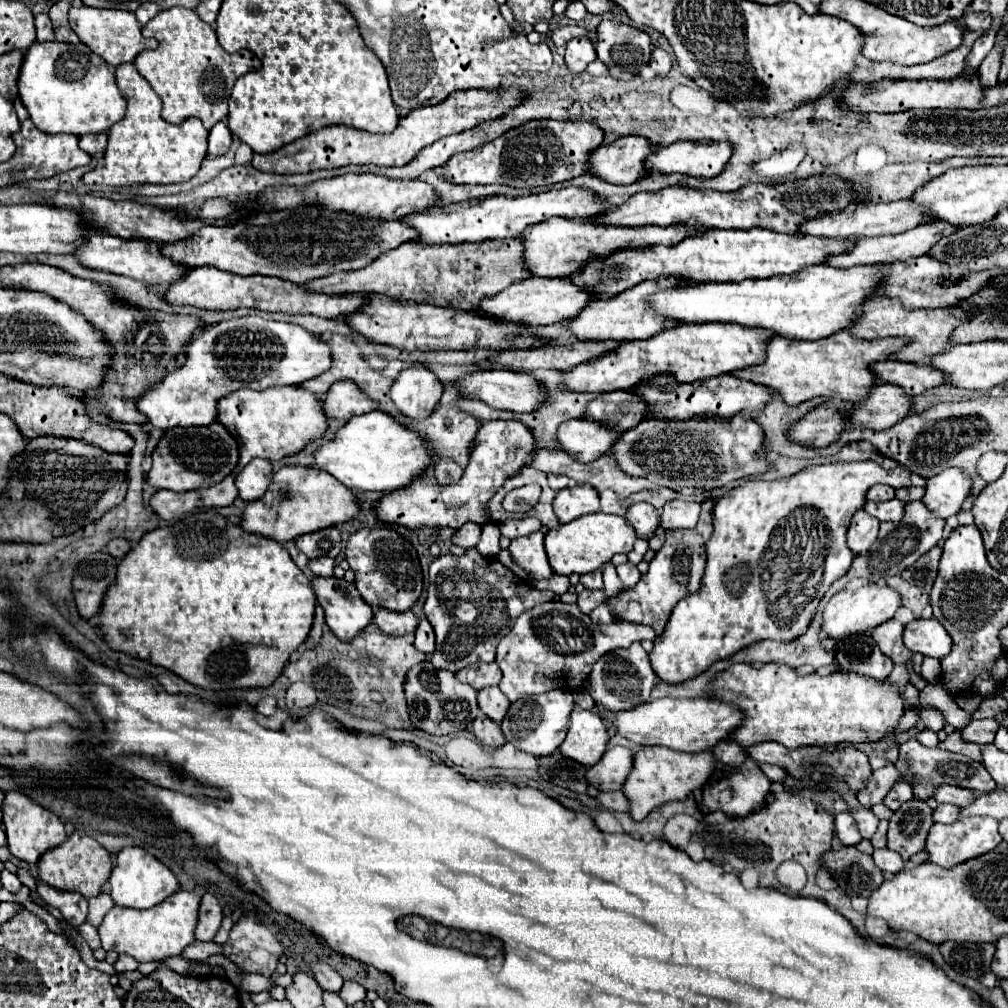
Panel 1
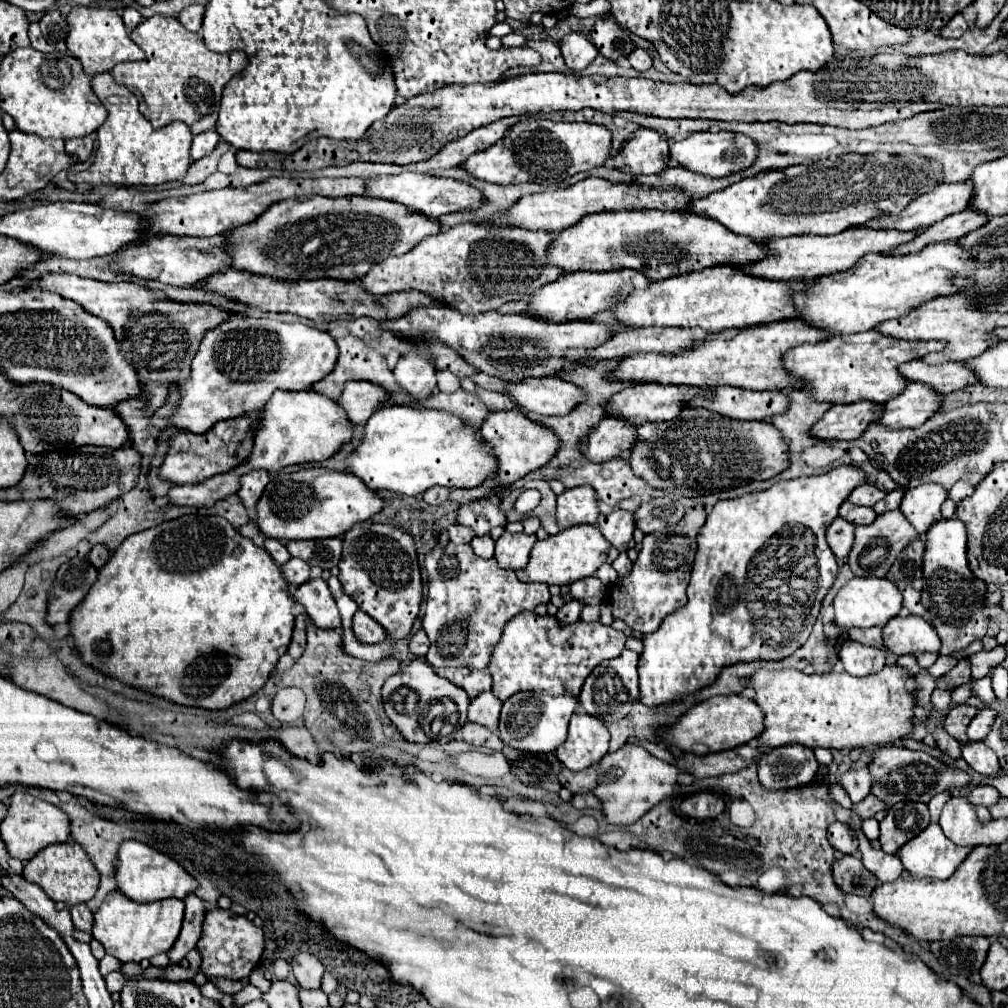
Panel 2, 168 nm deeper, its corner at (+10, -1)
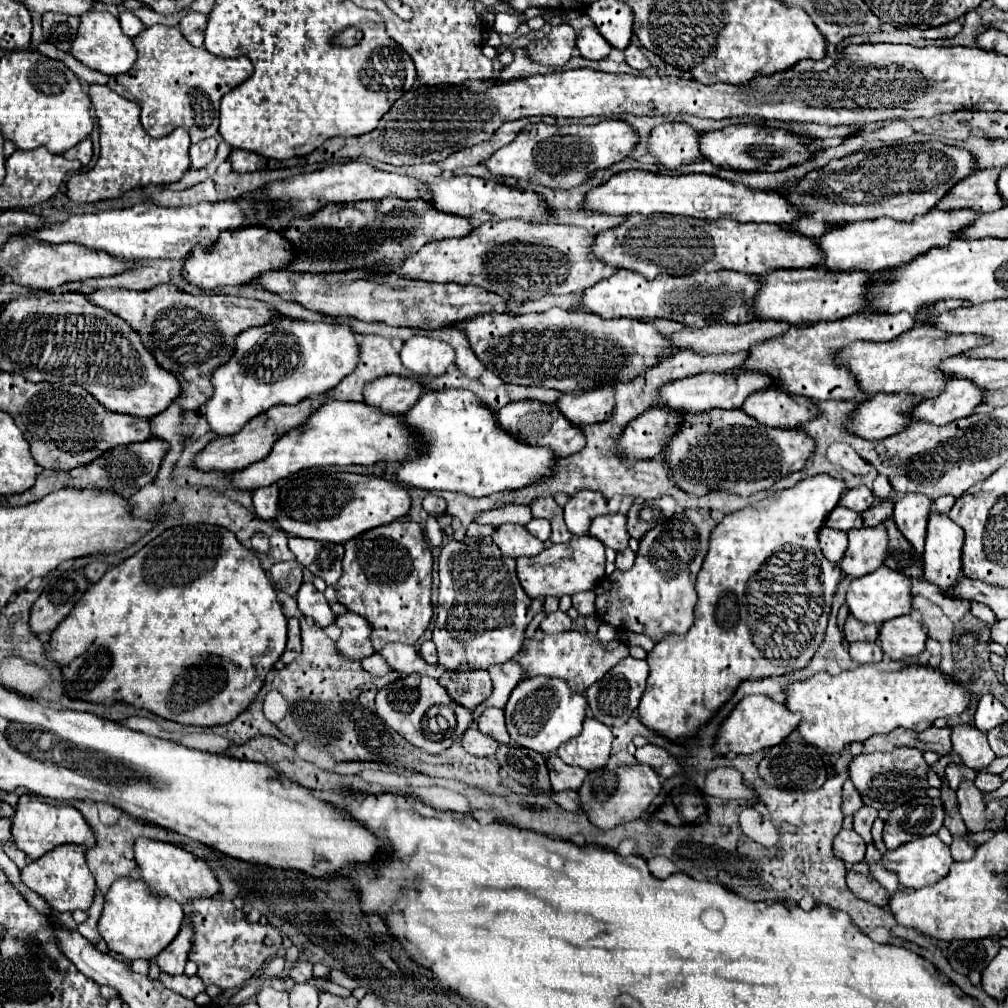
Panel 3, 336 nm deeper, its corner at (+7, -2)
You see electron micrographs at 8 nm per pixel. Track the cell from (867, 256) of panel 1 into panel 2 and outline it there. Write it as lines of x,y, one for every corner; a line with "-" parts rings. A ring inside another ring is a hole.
965,209
961,213
953,213
945,219
941,219
939,223
933,223
929,227
925,227
923,231
919,231
913,241
907,241
905,245
893,247
889,251
889,255
907,255
907,253
917,253
923,251
927,245
937,243
937,241
957,241
963,235
967,235
969,231
979,229
981,225
987,223
985,215
979,215
977,211

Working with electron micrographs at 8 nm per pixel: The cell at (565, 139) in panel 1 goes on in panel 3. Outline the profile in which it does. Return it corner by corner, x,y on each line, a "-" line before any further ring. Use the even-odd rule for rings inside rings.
604,120
594,126
528,124
514,142
494,152
486,160
486,166
498,176
530,180
532,184
544,184
550,188
572,188
588,180
588,176
594,172
624,160
636,148
636,144
636,130
622,120

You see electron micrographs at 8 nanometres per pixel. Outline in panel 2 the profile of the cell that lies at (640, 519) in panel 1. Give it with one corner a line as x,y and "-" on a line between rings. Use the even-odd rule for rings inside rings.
615,509
605,519
603,519
603,515
599,515
597,525
599,525
601,533
605,535
605,539
609,539
609,543
615,549
619,549
619,551
629,549
629,541
633,539
633,531
635,531
633,515
629,511

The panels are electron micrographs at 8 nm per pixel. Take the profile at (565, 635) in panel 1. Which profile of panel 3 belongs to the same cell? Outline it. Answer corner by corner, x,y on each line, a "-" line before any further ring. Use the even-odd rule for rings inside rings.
560,632
560,634
544,634
544,640
530,640
524,654
518,654
518,664
526,670
526,678
532,676
558,676
570,684
574,692
584,694
596,680
600,680
612,666
616,666
622,658
628,656
628,646
620,640
614,640
606,646
598,644
594,634
586,632

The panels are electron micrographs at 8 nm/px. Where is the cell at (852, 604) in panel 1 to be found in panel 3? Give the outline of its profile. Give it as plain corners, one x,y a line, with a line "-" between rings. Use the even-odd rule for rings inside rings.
882,566
876,572
870,572
868,576
854,578
850,582
850,590
846,596
846,604
850,608
850,614
856,616
860,622
876,622
882,624
890,618
904,616
912,610
912,580
900,572
892,572
888,566

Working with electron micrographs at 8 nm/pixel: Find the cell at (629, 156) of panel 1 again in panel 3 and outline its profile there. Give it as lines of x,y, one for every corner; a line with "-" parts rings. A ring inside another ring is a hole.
660,124
650,134
648,152
670,170
702,160
700,132
690,124

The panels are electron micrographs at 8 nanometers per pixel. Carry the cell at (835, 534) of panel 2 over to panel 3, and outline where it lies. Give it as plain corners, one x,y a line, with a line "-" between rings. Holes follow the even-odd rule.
822,528
818,534
820,540
820,550
824,554
824,558
828,558
830,562
840,562
844,556
844,550
848,546
848,536
846,532
836,532
832,528

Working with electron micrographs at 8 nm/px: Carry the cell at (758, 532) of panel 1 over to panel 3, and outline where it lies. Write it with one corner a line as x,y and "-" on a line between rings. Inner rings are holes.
828,474
810,476
794,488
770,494
756,506
746,506
724,516
712,530
710,548
696,580
698,604
692,628
684,636
660,640
646,658
650,676
638,706
638,718
648,730
676,744
688,744
732,698
740,682
790,674
812,660
814,652
824,642
832,598
842,580
840,566
828,562
820,552
818,532
824,526
828,512
836,508
844,488
840,478
-
812,566
820,568
820,572
808,572

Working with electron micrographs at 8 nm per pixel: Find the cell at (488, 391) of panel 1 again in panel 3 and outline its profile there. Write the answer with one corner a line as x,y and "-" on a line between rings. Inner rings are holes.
612,386
576,392
576,394
562,394
556,402
556,408
576,426
580,424
598,424
600,420
608,420
612,416
614,406
614,392

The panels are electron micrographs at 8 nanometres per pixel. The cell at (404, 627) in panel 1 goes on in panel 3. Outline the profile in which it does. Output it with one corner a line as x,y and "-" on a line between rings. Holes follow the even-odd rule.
344,612
336,616
334,624
342,630
340,638
336,640
336,652
340,652
340,656
360,662
362,658
368,658
374,654
368,620
362,620
362,616
358,614

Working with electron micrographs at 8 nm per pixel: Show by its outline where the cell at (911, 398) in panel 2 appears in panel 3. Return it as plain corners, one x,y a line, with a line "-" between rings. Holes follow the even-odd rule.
954,378
946,384
946,390
936,396
928,398
912,410
912,416
932,424
948,424
958,418
966,418
974,414
976,406
982,404
986,398
986,390
970,384
970,380

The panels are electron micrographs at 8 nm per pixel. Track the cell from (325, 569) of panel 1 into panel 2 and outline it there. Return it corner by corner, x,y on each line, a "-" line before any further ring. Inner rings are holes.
293,557
293,559
291,559
289,563
285,563
281,569
283,569
283,573
285,573
285,579
287,579
291,585
301,585
301,583
309,581
311,567
309,567
303,559

